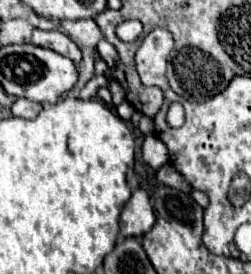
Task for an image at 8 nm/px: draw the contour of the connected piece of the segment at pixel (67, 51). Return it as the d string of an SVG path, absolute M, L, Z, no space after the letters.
M35 29L33 31L33 45L37 47L43 47L43 49L53 49L57 51L59 55L63 57L69 57L73 63L79 63L81 61L81 51L79 47L61 31L41 31L41 29Z

